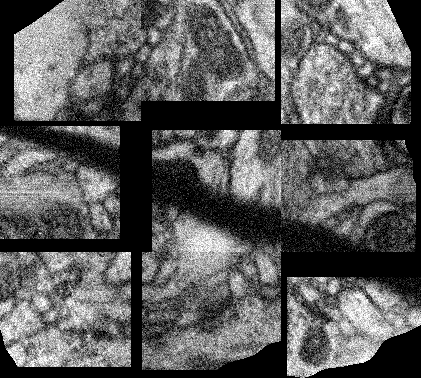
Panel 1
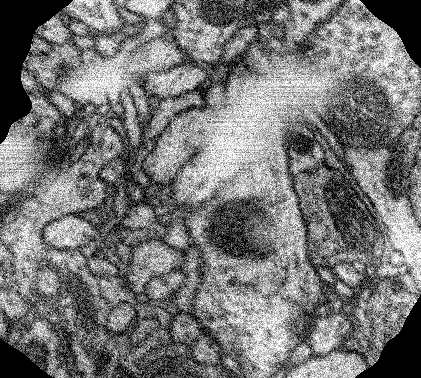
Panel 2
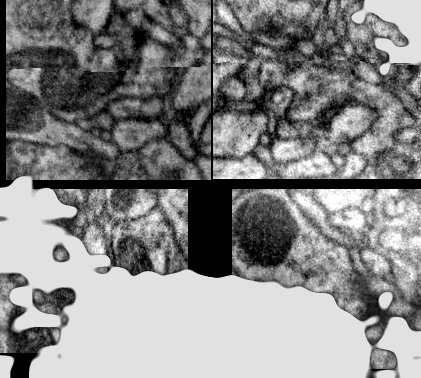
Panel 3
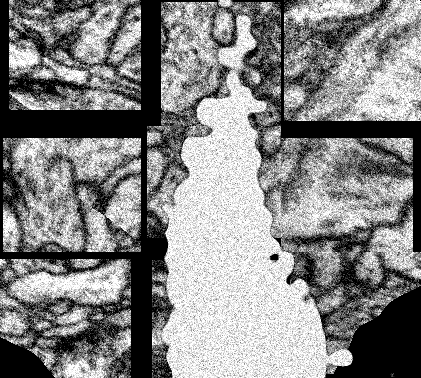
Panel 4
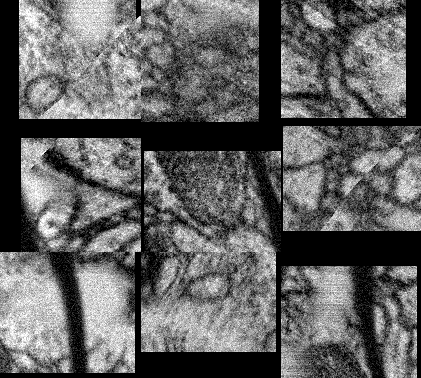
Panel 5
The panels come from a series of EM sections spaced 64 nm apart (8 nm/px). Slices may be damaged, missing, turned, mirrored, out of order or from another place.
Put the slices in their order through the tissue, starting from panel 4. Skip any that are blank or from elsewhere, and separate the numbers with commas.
4, 5, 2, 3, 1

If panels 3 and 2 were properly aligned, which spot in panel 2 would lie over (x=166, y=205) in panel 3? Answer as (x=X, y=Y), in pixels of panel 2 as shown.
(x=278, y=184)

